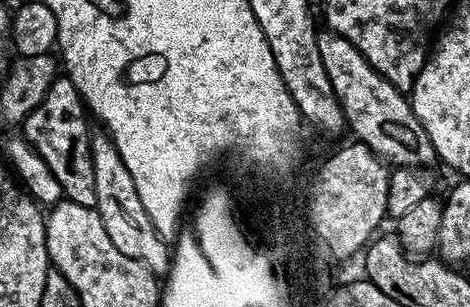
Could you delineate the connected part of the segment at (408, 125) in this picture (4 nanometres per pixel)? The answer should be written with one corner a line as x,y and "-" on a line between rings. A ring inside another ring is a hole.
330,28
318,31
317,48
325,64
325,72
333,84
333,92
347,117
350,133
358,141
364,142
374,154
378,154
384,163
392,167
409,166
427,168
436,161
435,149
417,116
413,112
408,95
399,90
389,80
372,68
369,60

